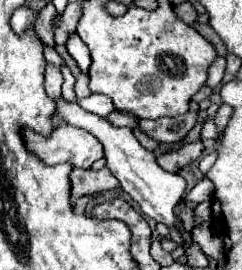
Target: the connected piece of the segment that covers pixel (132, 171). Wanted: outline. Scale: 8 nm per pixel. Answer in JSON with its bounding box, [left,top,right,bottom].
[55,100,187,238]

